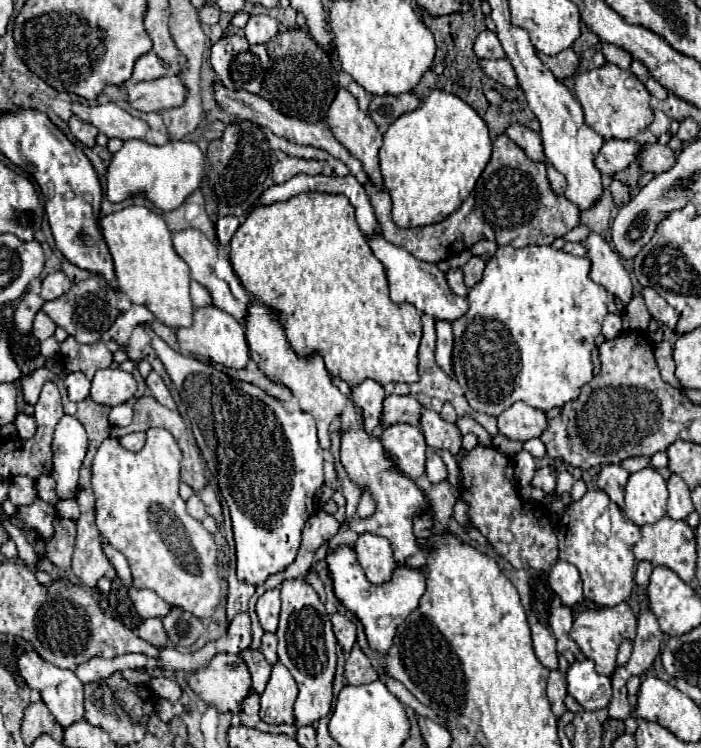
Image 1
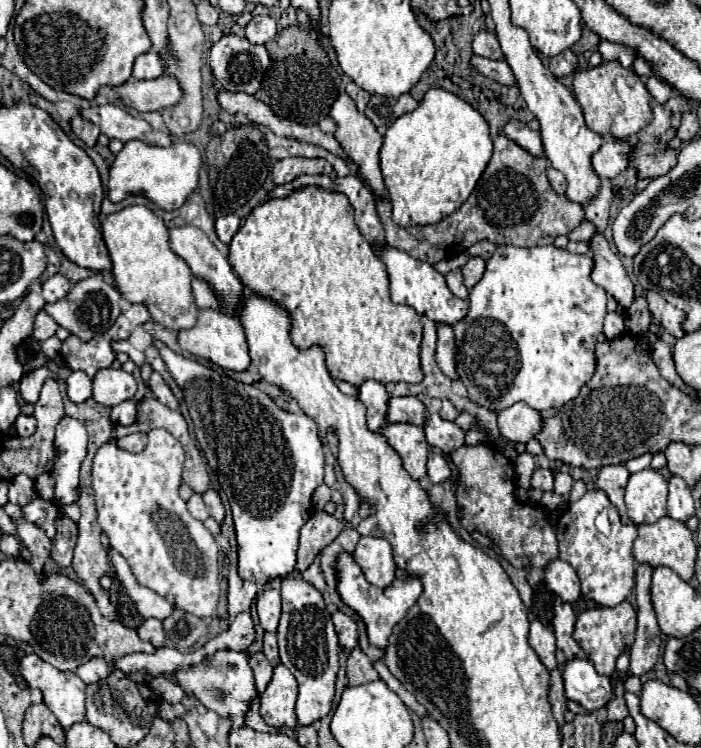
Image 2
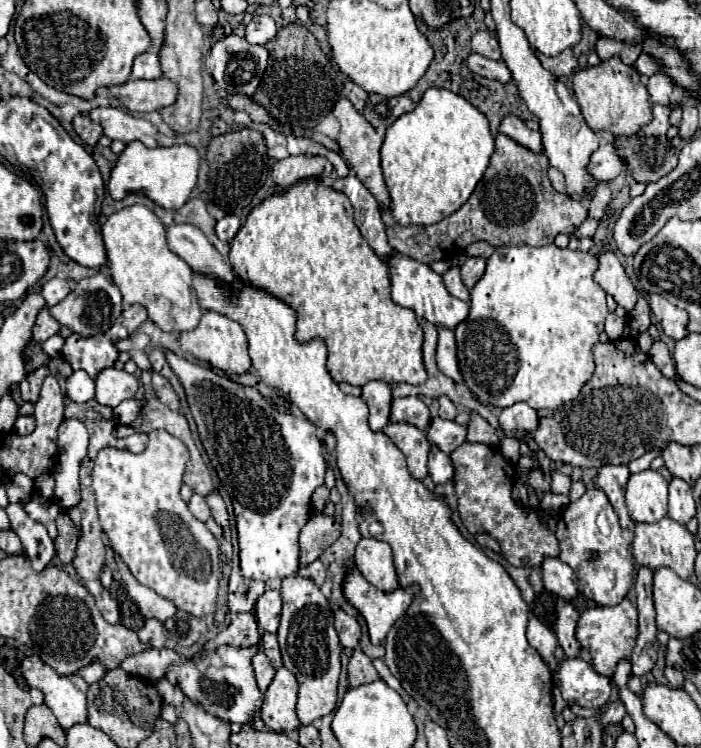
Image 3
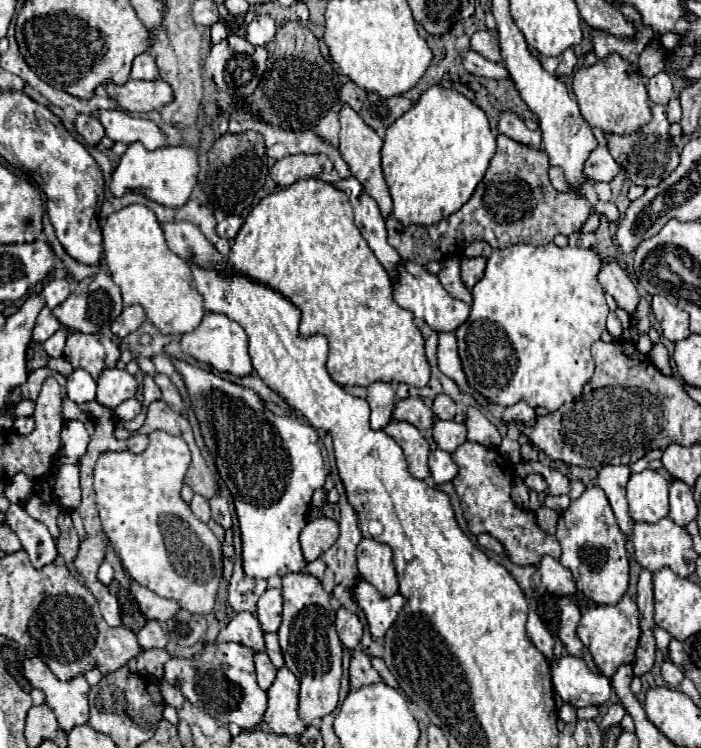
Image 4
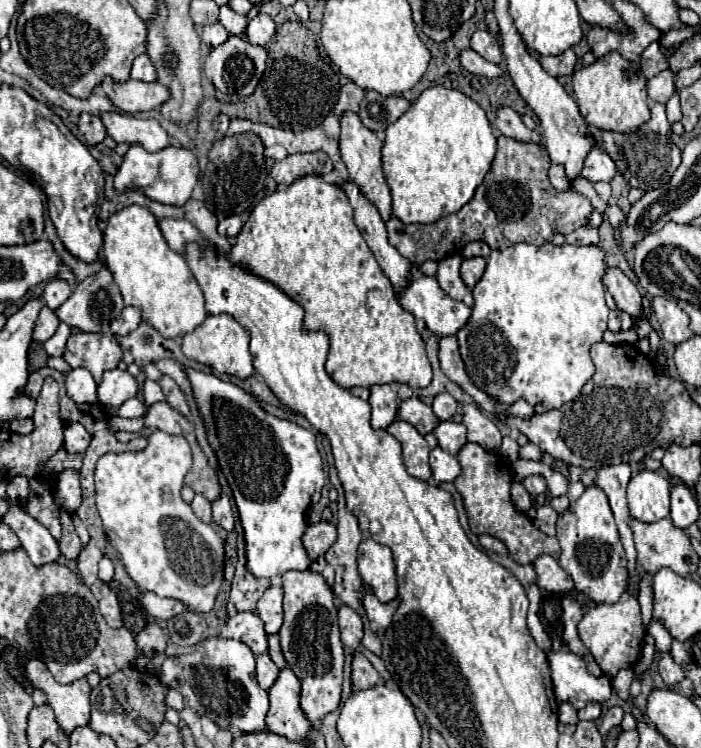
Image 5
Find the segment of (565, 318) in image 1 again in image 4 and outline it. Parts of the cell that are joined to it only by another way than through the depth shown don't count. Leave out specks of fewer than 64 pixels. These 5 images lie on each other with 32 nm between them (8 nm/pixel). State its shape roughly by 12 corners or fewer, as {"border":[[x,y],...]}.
{"border":[[594,250],[492,252],[456,330],[484,400],[554,412],[610,312]]}

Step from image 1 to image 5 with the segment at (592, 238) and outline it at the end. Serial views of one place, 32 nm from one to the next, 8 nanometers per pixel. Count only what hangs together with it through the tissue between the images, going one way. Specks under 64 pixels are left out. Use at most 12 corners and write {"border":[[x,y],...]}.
{"border":[[606,268],[604,288],[632,318],[642,312],[636,284],[620,270]]}

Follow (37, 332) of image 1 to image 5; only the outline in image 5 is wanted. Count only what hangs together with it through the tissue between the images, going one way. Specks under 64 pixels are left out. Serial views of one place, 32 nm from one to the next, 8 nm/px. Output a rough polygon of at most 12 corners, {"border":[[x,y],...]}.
{"border":[[48,306],[40,310],[34,340],[46,342],[60,320]]}

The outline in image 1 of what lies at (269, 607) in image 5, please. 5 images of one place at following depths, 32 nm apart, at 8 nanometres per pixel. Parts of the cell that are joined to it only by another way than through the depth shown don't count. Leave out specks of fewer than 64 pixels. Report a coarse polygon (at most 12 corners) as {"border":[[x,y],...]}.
{"border":[[266,590],[256,614],[266,632],[276,632],[280,590]]}

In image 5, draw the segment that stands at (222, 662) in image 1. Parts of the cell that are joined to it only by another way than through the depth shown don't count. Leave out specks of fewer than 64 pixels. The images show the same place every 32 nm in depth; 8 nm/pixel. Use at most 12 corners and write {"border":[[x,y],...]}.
{"border":[[208,638],[160,682],[220,728],[262,732],[252,650]]}

